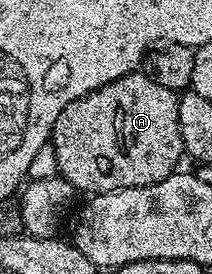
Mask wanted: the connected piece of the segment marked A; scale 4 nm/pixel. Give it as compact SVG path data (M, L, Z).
M135 71L124 75L120 79L110 81L106 85L101 85L99 89L93 89L88 95L68 103L68 107L64 107L64 111L60 111L52 130L52 149L54 145L54 157L58 160L57 172L68 183L72 183L75 190L82 192L83 189L86 195L111 193L117 189L139 189L145 185L155 185L164 179L168 179L179 168L178 160L183 160L184 157L180 123L178 122L178 98L179 94L175 90L160 87L160 83L156 83L151 77L146 76L145 72Z

